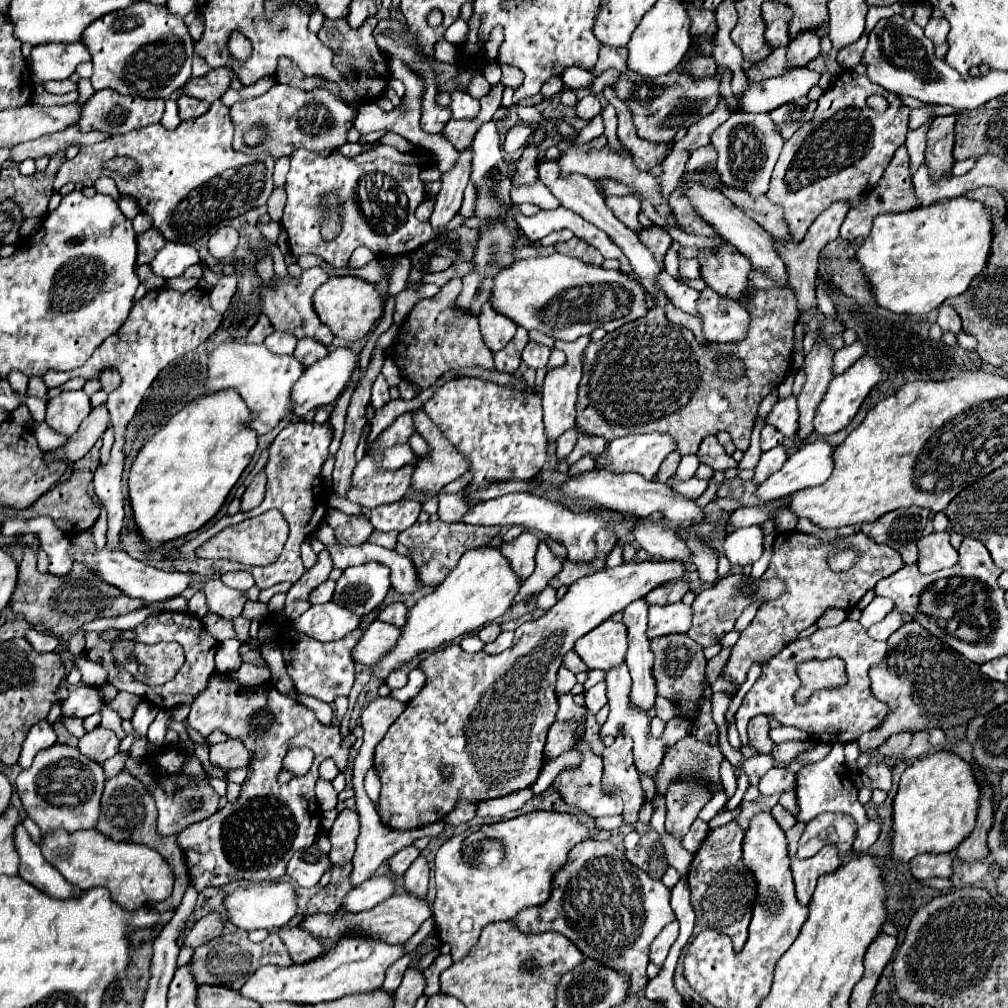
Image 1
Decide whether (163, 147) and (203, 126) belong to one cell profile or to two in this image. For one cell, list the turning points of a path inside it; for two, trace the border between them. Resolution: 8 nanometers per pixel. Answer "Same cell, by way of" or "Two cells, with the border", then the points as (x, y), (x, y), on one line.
Same cell, by way of (183, 140)

